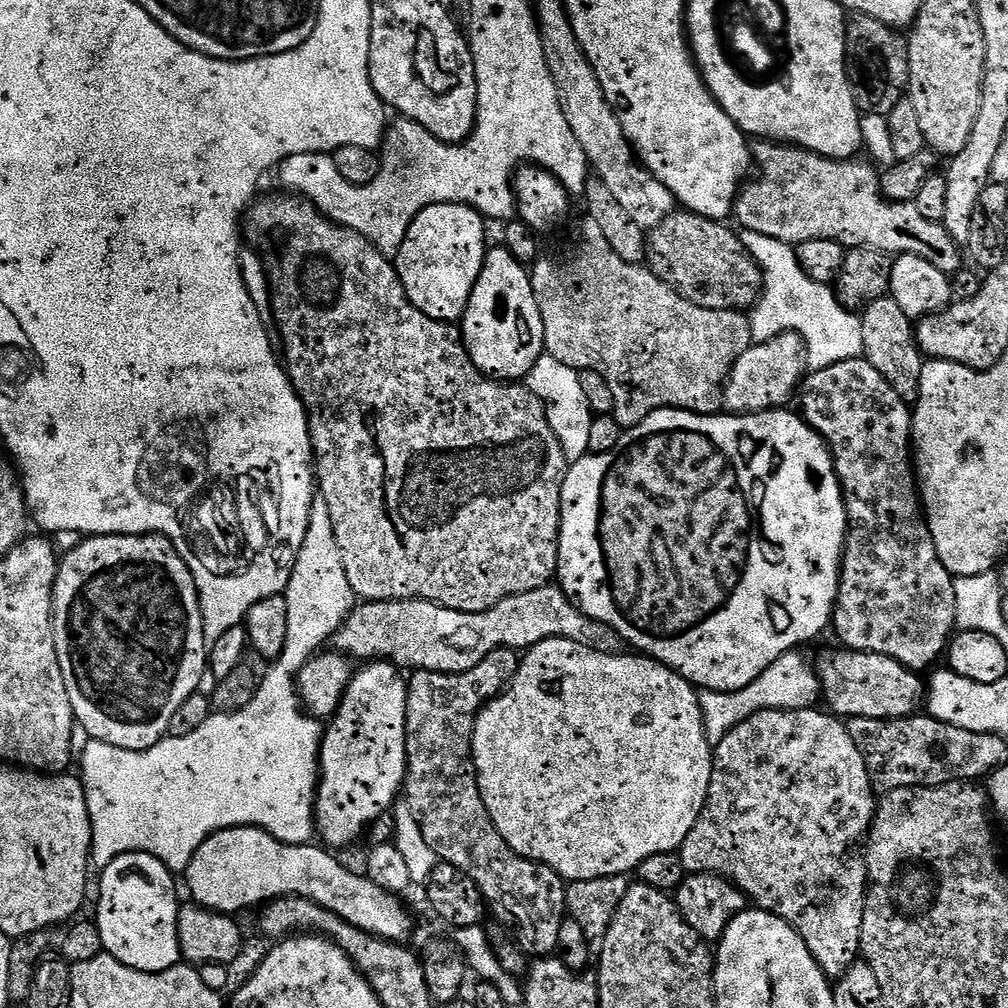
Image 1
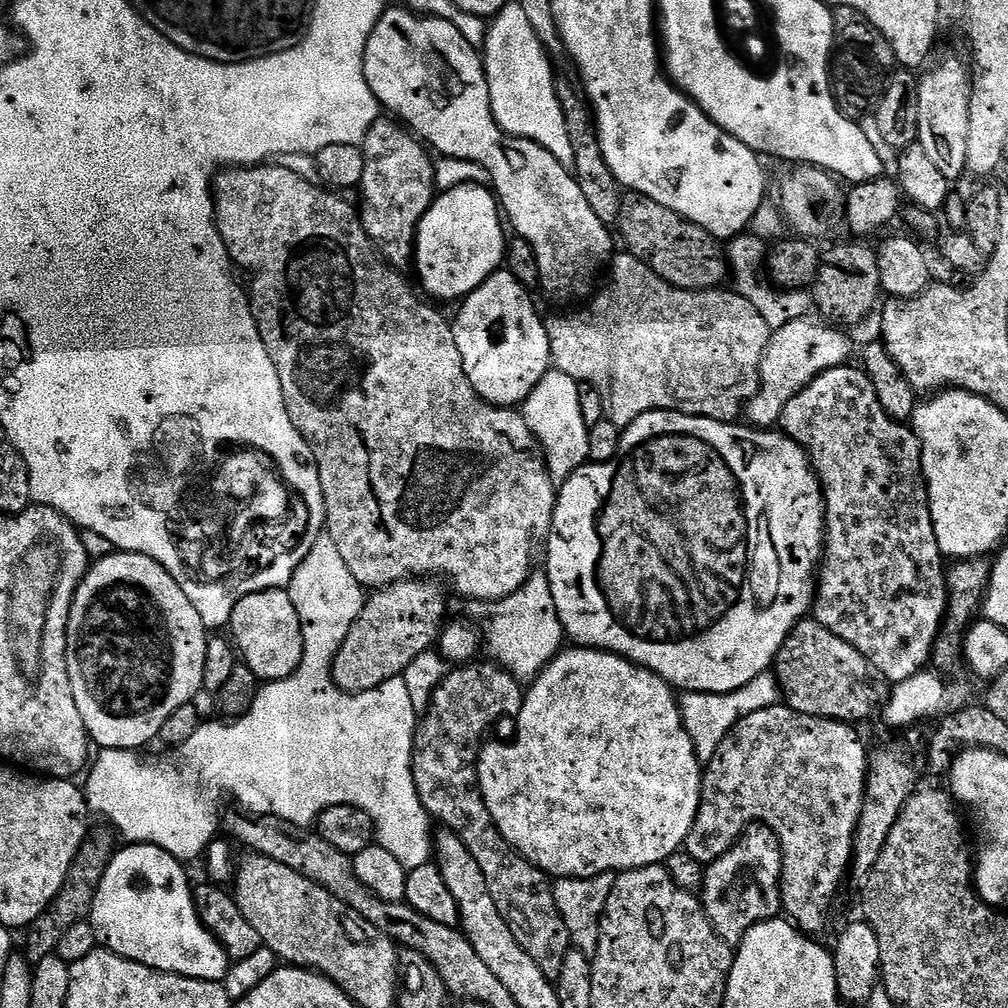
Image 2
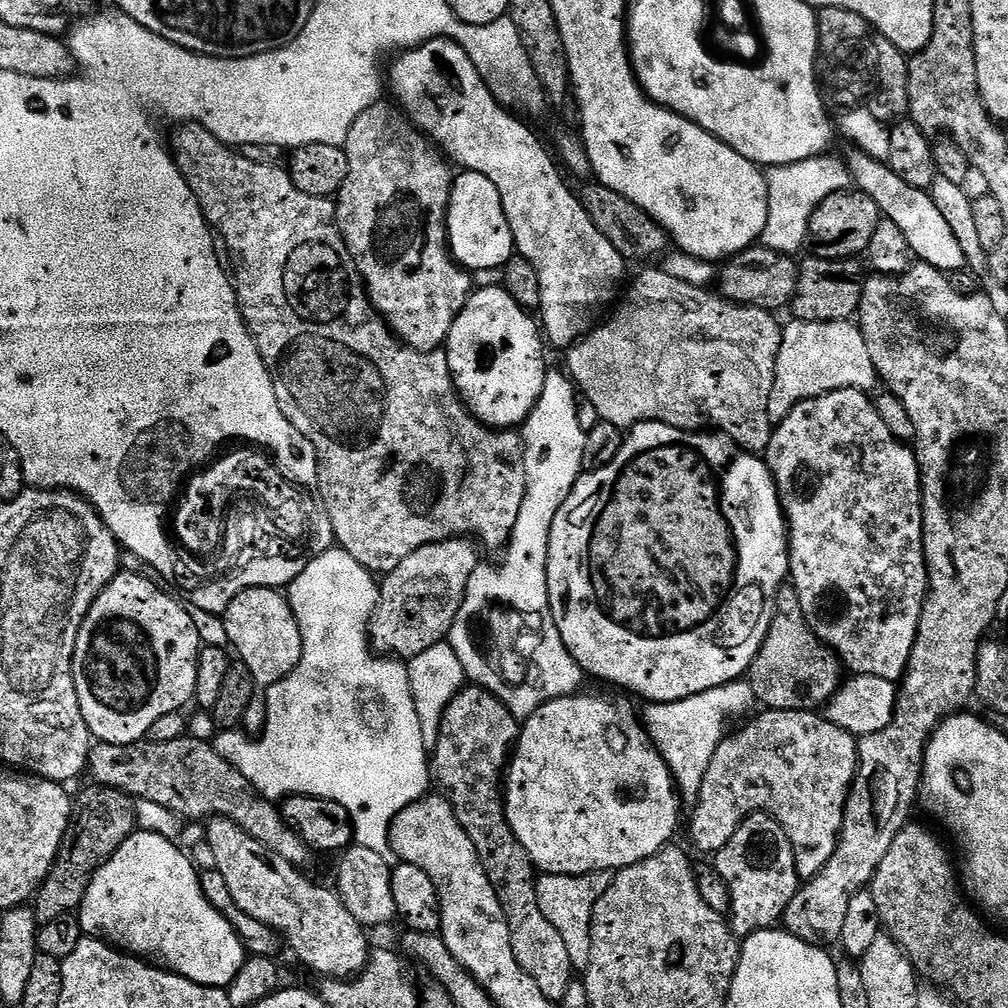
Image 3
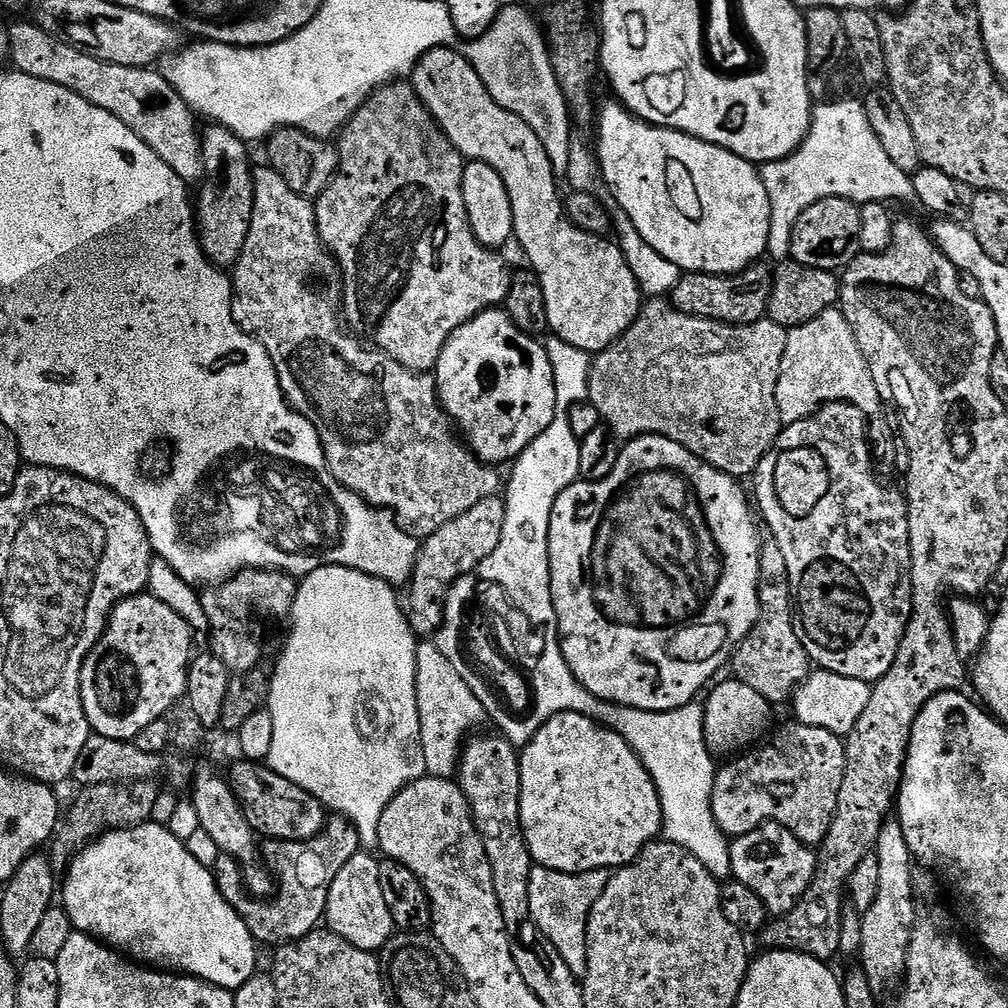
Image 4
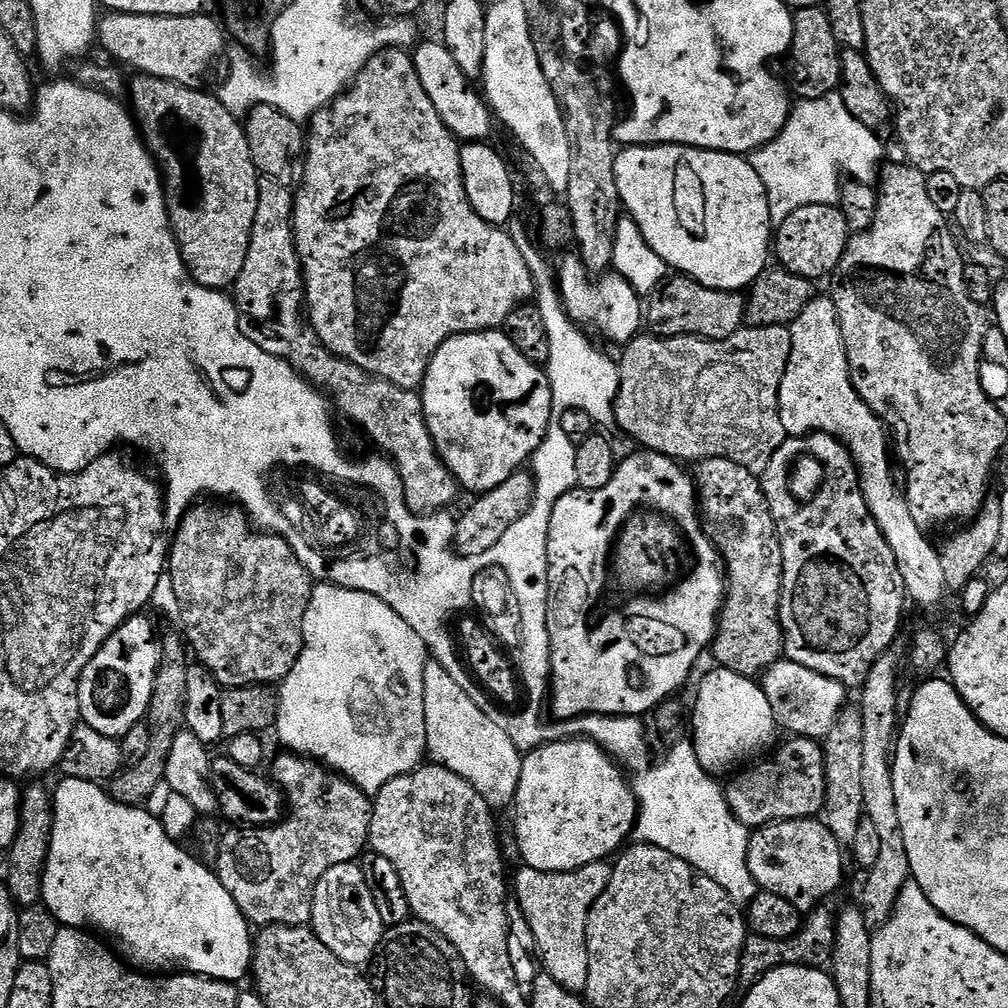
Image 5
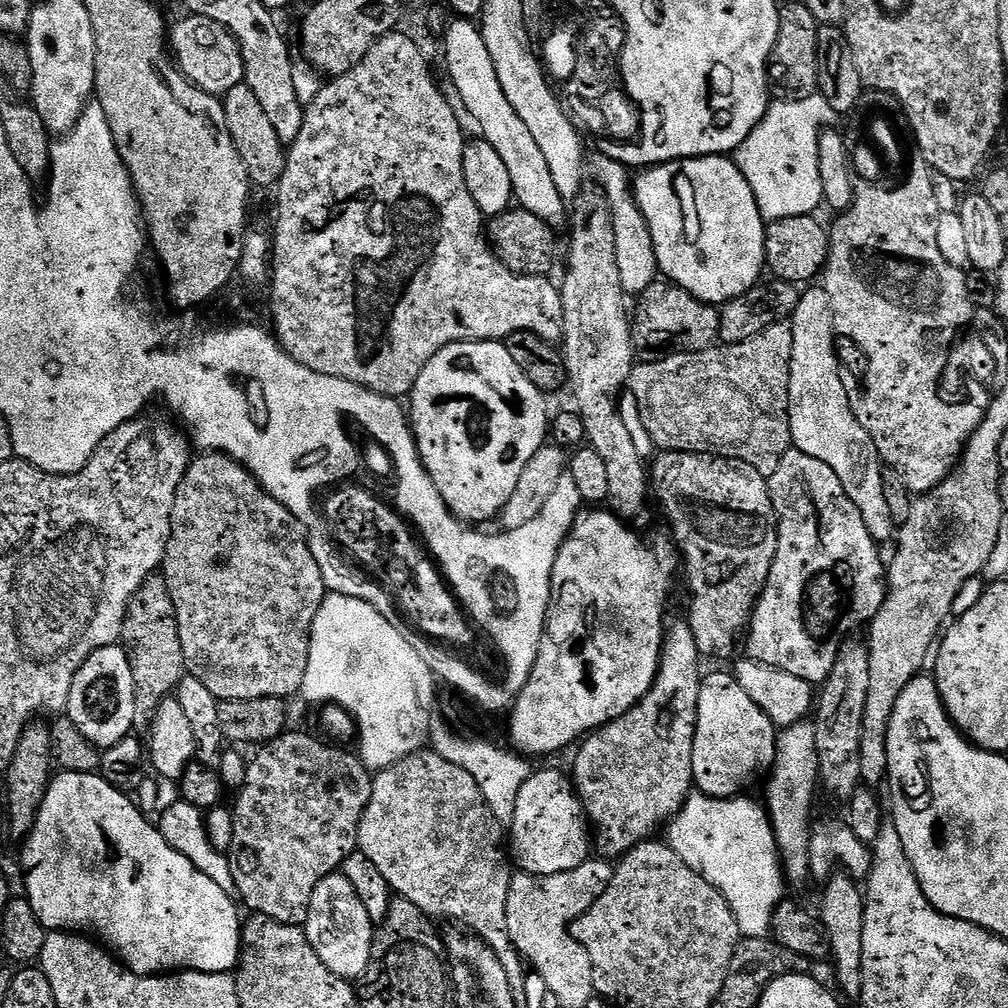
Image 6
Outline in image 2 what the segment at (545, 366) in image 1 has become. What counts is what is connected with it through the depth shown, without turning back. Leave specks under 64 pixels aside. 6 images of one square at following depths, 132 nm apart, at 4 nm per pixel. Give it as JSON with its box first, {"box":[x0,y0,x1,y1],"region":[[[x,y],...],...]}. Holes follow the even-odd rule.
{"box":[522,370,590,482],"region":[[[550,370],[522,405],[530,430],[539,438],[540,447],[544,449],[544,461],[548,464],[548,473],[556,482],[570,479],[573,472],[584,467],[588,460],[590,425],[582,418],[582,410],[578,410],[579,389],[578,381],[570,378],[565,372]]]}

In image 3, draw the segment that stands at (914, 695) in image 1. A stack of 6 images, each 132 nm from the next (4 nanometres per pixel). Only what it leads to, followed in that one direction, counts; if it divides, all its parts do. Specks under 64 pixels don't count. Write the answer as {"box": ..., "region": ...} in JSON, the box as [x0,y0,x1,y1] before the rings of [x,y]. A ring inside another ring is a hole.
{"box":[746,586,842,710],"region":[[[785,586],[776,596],[776,612],[772,625],[754,658],[746,679],[752,685],[752,694],[764,703],[765,709],[820,710],[832,699],[842,683],[842,665],[839,656],[813,634],[812,628],[802,614],[802,602],[795,588]]]}

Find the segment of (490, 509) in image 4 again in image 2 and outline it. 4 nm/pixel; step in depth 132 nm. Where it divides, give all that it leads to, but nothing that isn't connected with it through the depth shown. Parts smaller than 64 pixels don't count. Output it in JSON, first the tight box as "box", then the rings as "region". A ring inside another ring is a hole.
{"box":[332,578,448,694],"region":[[[413,578],[373,591],[332,659],[332,681],[343,692],[355,694],[380,688],[382,682],[403,676],[414,658],[437,643],[446,623],[448,600],[440,584],[443,583],[436,578]]]}

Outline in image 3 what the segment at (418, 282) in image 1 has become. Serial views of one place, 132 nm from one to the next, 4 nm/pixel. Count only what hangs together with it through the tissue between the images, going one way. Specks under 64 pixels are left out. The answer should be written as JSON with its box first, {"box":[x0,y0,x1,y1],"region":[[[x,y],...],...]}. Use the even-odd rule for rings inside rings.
{"box":[448,170,514,274],"region":[[[464,170],[453,179],[448,203],[448,247],[453,260],[472,274],[503,269],[514,255],[504,203],[498,194],[498,186],[494,186],[486,174]]]}

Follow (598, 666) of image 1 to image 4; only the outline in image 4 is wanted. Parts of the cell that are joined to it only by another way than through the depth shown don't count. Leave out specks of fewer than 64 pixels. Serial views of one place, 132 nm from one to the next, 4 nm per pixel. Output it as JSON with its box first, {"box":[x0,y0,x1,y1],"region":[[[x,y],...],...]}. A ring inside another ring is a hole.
{"box":[520,712,664,872],"region":[[[563,712],[547,720],[534,735],[529,744],[523,745],[520,752],[520,777],[522,778],[522,794],[520,795],[520,825],[528,843],[533,861],[541,868],[558,870],[559,872],[593,872],[594,870],[615,870],[627,864],[635,864],[640,851],[661,835],[664,827],[664,815],[658,798],[656,784],[645,770],[636,751],[623,740],[617,732],[603,728],[596,721],[582,714]]]}

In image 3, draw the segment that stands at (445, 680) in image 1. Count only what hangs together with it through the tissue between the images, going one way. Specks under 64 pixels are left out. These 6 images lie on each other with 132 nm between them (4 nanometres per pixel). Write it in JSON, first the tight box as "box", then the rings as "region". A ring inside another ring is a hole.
{"box":[430,686,574,1002],"region":[[[464,686],[442,714],[437,746],[430,752],[430,780],[435,791],[444,796],[446,802],[450,802],[458,822],[462,822],[462,830],[470,834],[470,842],[474,842],[474,850],[478,850],[486,878],[490,878],[490,886],[494,886],[498,902],[506,914],[506,922],[510,926],[510,946],[514,946],[514,958],[518,958],[518,966],[522,966],[522,970],[526,970],[526,974],[534,978],[538,990],[542,990],[546,998],[561,1002],[574,980],[570,953],[562,943],[558,930],[554,930],[554,925],[548,921],[546,914],[542,914],[542,906],[538,906],[538,869],[526,854],[522,842],[518,842],[514,830],[510,830],[510,822],[504,813],[502,773],[510,763],[514,745],[520,738],[521,727],[521,721],[510,710],[506,710],[506,706],[502,706],[502,702],[494,698],[494,694],[484,688]]]}

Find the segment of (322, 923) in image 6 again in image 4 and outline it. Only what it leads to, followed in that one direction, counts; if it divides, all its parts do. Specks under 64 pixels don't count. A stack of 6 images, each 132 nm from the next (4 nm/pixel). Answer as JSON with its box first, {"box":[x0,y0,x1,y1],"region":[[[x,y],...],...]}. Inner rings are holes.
{"box":[327,850,394,953],"region":[[[362,850],[338,870],[338,878],[330,886],[327,927],[338,934],[350,946],[358,946],[358,950],[379,953],[386,941],[394,935],[394,925],[390,918],[390,910],[386,910],[386,898],[382,898],[380,885],[380,860],[371,851]]]}

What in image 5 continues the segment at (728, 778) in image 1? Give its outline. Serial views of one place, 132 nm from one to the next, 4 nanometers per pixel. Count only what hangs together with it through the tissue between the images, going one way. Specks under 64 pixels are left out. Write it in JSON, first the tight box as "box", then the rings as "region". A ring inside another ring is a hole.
{"box":[727,738,826,830],"region":[[[792,738],[789,741],[780,749],[777,747],[769,760],[761,759],[737,771],[727,781],[728,809],[735,814],[738,822],[750,830],[759,830],[765,824],[774,824],[777,820],[819,817],[826,792],[824,749],[817,741],[807,738]]]}

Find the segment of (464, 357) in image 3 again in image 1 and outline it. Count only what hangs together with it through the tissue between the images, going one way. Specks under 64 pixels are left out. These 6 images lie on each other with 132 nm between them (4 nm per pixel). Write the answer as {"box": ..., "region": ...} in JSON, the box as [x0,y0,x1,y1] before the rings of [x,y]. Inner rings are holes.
{"box":[462,246,545,382],"region":[[[503,246],[497,248],[489,247],[484,254],[484,265],[478,274],[478,282],[474,286],[474,290],[470,294],[470,302],[468,309],[464,311],[462,321],[462,335],[464,337],[464,345],[470,354],[470,358],[474,362],[474,366],[478,366],[478,370],[484,375],[493,377],[501,382],[520,382],[527,377],[528,372],[538,362],[538,358],[545,355],[544,350],[544,327],[542,326],[542,314],[538,314],[538,302],[534,298],[534,290],[532,289],[532,277],[529,269],[518,262],[518,258],[514,258],[514,254],[510,254],[510,250]]]}

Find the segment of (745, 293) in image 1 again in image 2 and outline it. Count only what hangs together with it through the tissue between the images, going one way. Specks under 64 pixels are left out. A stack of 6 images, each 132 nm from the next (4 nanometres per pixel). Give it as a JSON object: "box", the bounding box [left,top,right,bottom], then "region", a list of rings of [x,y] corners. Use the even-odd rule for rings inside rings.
{"box":[619,195,729,292],"region":[[[625,195],[620,202],[619,228],[623,247],[674,286],[691,292],[705,292],[707,288],[720,288],[729,275],[721,241],[702,230],[702,226],[674,214],[674,210],[666,210],[666,206],[658,206],[658,202],[650,198]]]}

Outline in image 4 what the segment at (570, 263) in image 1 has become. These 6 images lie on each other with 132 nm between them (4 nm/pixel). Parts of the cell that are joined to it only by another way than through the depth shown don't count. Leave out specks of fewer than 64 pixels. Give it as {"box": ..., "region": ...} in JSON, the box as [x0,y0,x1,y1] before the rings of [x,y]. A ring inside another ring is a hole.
{"box":[586,298,789,477],"region":[[[652,298],[641,307],[638,318],[632,323],[630,330],[626,330],[626,334],[619,336],[605,352],[595,353],[586,377],[586,383],[588,383],[586,398],[592,403],[594,410],[598,410],[601,421],[621,441],[634,440],[638,436],[665,436],[678,442],[678,446],[686,446],[690,454],[694,454],[699,460],[705,460],[719,472],[725,472],[727,476],[751,477],[782,431],[780,411],[776,401],[776,387],[782,366],[782,354],[786,354],[788,334],[789,329],[778,326],[767,318],[753,324],[719,324],[717,320],[682,314],[667,299]]]}

